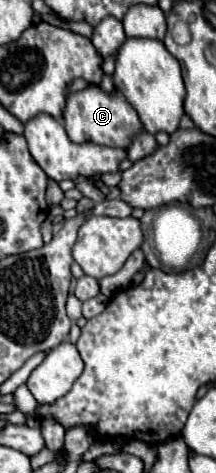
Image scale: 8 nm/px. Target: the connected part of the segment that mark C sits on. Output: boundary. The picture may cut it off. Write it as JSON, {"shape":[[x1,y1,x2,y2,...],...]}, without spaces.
{"shape":[[89,85,83,91,69,93,67,97,67,107,63,113,63,127,69,135,71,141,75,143,97,143,97,145,107,145,107,147,129,147,131,141,143,131,141,121,137,119,137,111,129,107,129,101,121,91,113,89,113,93,103,91,99,85]]}

